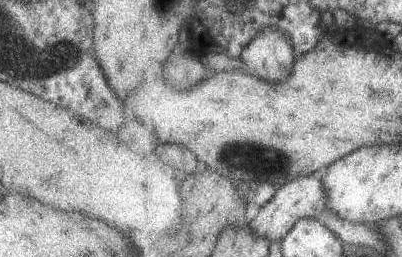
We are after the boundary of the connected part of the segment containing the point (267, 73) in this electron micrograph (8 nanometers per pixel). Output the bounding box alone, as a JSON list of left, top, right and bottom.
[241,28,296,84]

